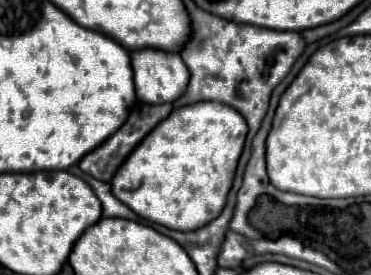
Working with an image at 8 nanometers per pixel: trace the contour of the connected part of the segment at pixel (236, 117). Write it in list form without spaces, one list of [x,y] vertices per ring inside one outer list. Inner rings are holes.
[[[200,101],[200,105],[178,107],[164,121],[160,121],[160,125],[156,125],[156,129],[148,133],[136,149],[132,149],[128,161],[120,165],[116,177],[110,181],[112,195],[152,223],[160,223],[176,231],[194,231],[220,215],[232,187],[232,177],[246,141],[246,133],[248,125],[244,117],[240,117],[240,113],[236,113],[230,105]]]

